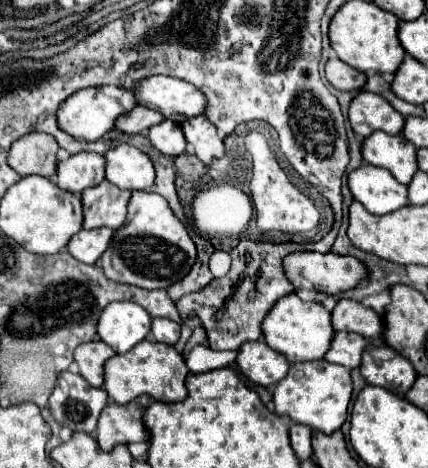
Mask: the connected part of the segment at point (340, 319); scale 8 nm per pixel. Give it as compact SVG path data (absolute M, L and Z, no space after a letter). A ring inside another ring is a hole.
M339 300L333 310L333 328L357 332L365 338L377 338L381 334L381 318L375 310L355 300Z

